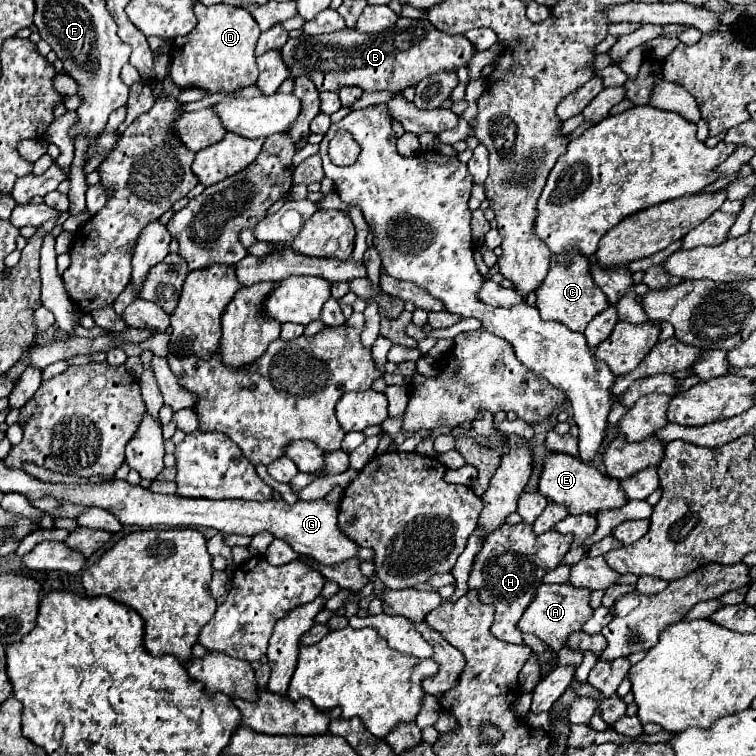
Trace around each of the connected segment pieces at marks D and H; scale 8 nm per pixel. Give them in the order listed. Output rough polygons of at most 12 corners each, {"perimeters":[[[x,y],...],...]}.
{"perimeters":[[[195,1],[171,79],[209,93],[255,85],[261,29],[243,7]],[[527,523],[487,535],[467,581],[495,607],[491,633],[557,655],[517,621],[573,535]]]}

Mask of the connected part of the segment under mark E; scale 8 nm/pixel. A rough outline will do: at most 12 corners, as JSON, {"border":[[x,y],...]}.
{"border":[[549,453],[537,491],[569,515],[627,501],[617,479]]}

